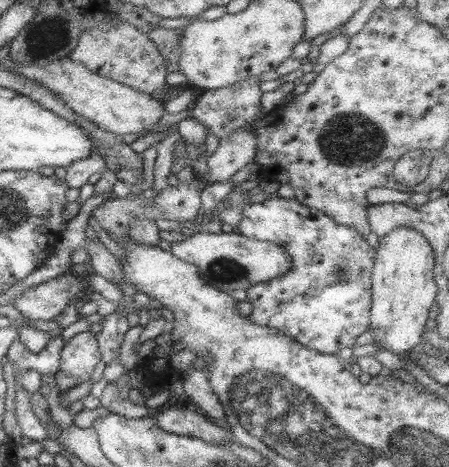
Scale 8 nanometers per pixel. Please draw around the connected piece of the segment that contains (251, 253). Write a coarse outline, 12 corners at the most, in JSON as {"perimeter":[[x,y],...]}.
{"perimeter":[[204,228],[169,251],[221,291],[291,268],[282,247]]}

